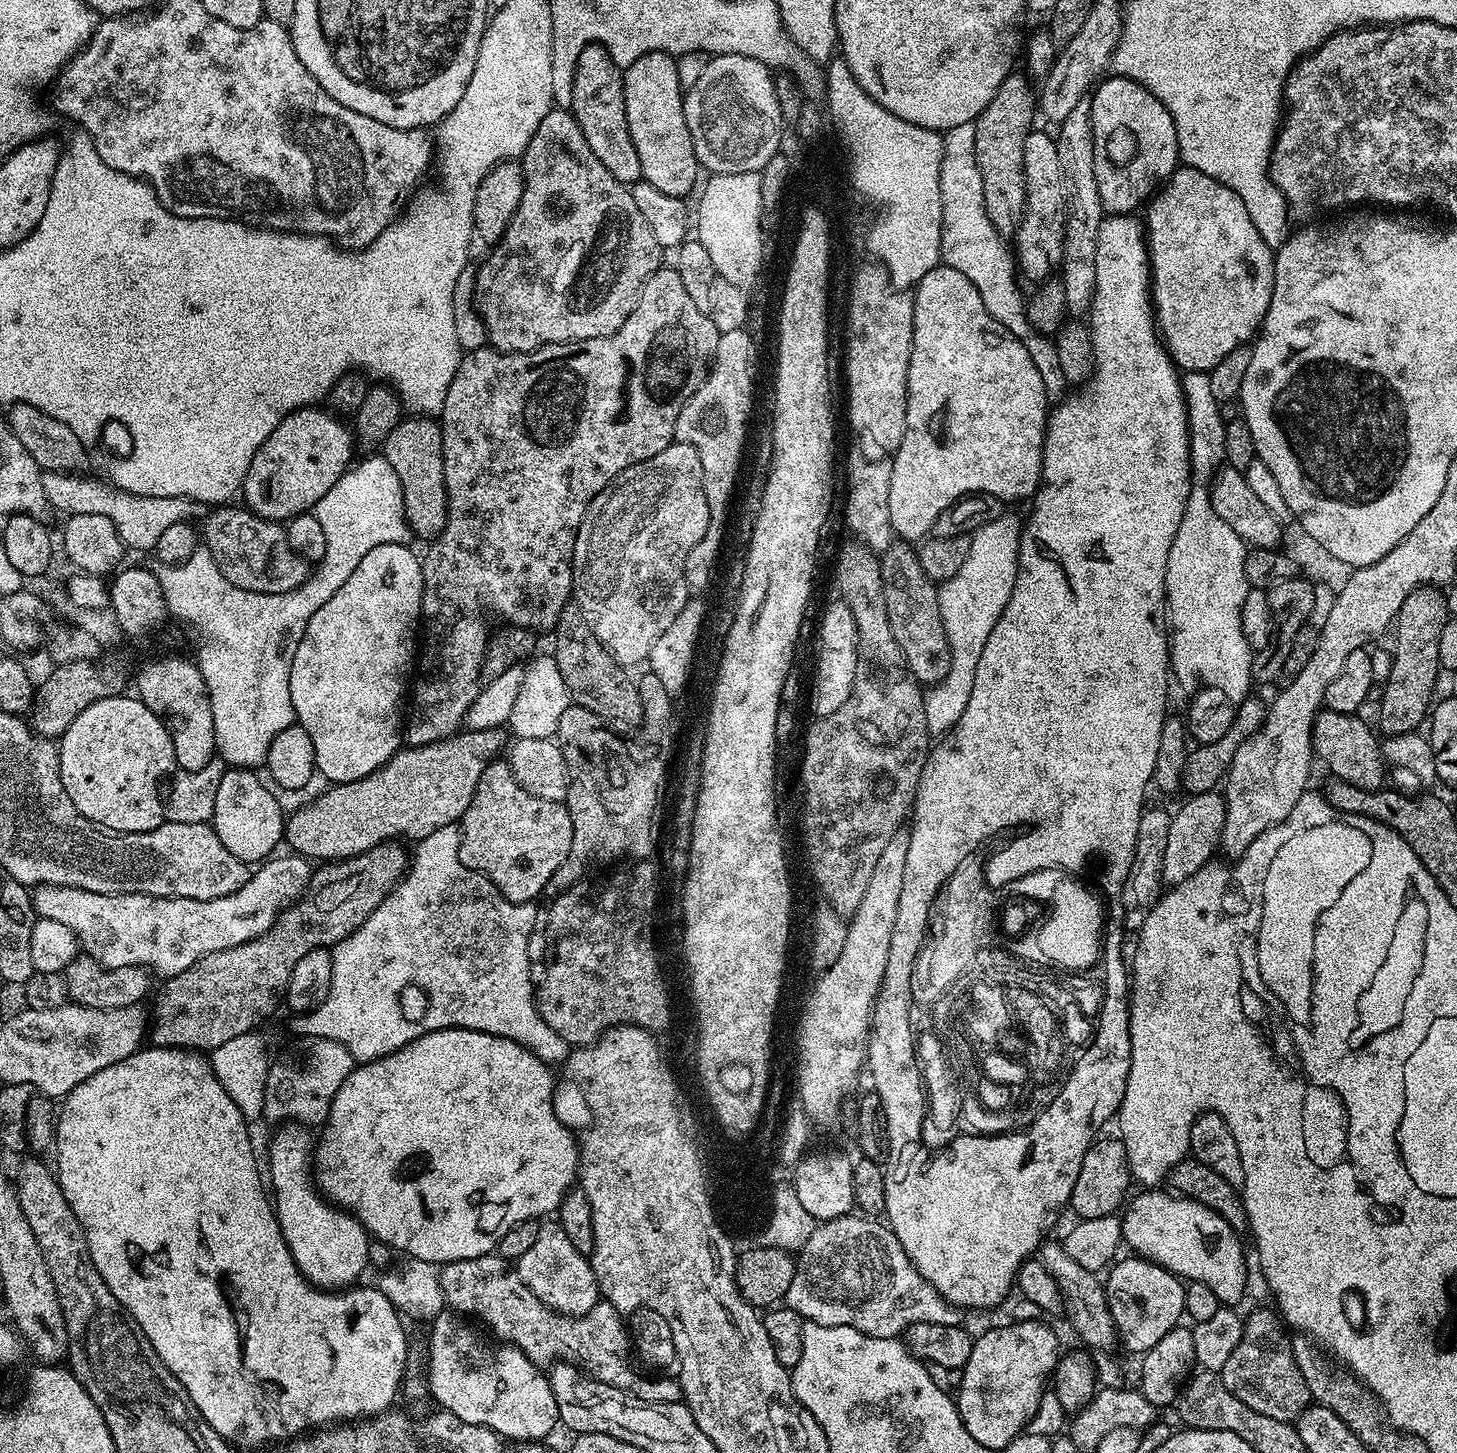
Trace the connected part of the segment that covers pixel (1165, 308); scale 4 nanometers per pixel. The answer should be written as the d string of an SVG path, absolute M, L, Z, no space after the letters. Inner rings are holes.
M1177 167L1147 208L1156 327L1177 369L1209 373L1222 358L1259 333L1274 290L1274 249L1262 242L1246 202L1202 170Z

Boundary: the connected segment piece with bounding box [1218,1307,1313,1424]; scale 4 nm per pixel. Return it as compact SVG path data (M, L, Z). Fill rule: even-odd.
M1260 1308L1243 1317L1242 1338L1218 1375L1226 1390L1230 1390L1234 1398L1246 1402L1250 1410L1258 1410L1258 1414L1266 1414L1270 1418L1278 1418L1278 1422L1290 1424L1308 1409L1313 1399L1306 1386L1306 1378L1302 1378L1302 1370L1298 1370L1298 1362L1294 1362L1289 1333L1281 1317L1269 1308Z

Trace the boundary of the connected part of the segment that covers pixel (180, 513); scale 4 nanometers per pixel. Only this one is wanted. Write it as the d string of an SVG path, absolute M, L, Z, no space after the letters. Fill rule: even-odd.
M47 473L44 476L43 489L46 490L49 505L69 515L99 514L102 517L109 517L129 549L151 551L155 549L159 535L167 527L188 521L201 521L210 511L209 505L201 500L190 499L188 496L134 495L122 491L107 481L98 482L86 477L84 474Z

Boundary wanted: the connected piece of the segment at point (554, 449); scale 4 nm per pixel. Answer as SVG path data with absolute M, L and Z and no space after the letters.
M661 266L654 274L650 274L648 281L642 286L638 302L634 306L634 310L630 314L630 318L626 318L626 322L622 322L622 326L618 326L618 330L614 330L614 334L603 336L602 338L586 338L585 340L573 340L571 344L547 344L541 348L535 348L533 352L497 352L491 346L482 348L473 348L465 351L460 358L460 365L454 374L454 382L450 382L450 390L446 390L446 402L444 409L439 414L438 423L441 428L442 438L442 454L444 455L444 472L445 472L445 490L448 495L448 517L446 518L444 529L441 530L439 536L431 541L427 546L428 553L423 553L422 563L424 566L424 589L422 590L422 602L420 603L420 610L422 613L422 651L418 656L418 675L423 678L424 684L415 683L410 692L410 708L412 704L412 713L407 713L406 716L406 740L409 745L415 746L417 744L429 744L430 742L438 742L444 740L447 736L455 736L457 732L461 731L462 725L465 723L470 706L474 702L474 698L478 698L482 687L480 679L480 667L484 661L484 649L486 647L486 635L484 636L484 608L489 608L492 612L497 612L500 616L505 616L509 625L535 630L537 633L547 630L555 629L558 618L562 614L562 610L573 599L572 594L572 555L574 554L574 542L578 534L578 526L582 522L582 518L586 514L588 504L597 496L600 491L604 489L614 478L618 478L618 474L622 474L622 470L626 470L630 466L634 466L638 462L646 462L646 458L654 458L654 454L662 454L662 450L666 450L668 444L673 443L676 434L676 423L678 422L678 414L682 410L682 406L693 394L698 390L698 386L702 386L704 379L708 377L708 370L712 367L712 358L716 354L716 347L720 341L719 330L714 326L714 322L710 319L707 312L698 310L698 306L694 306L694 301L690 299L690 293L686 291L686 286L682 282L682 278L677 274L675 267Z

